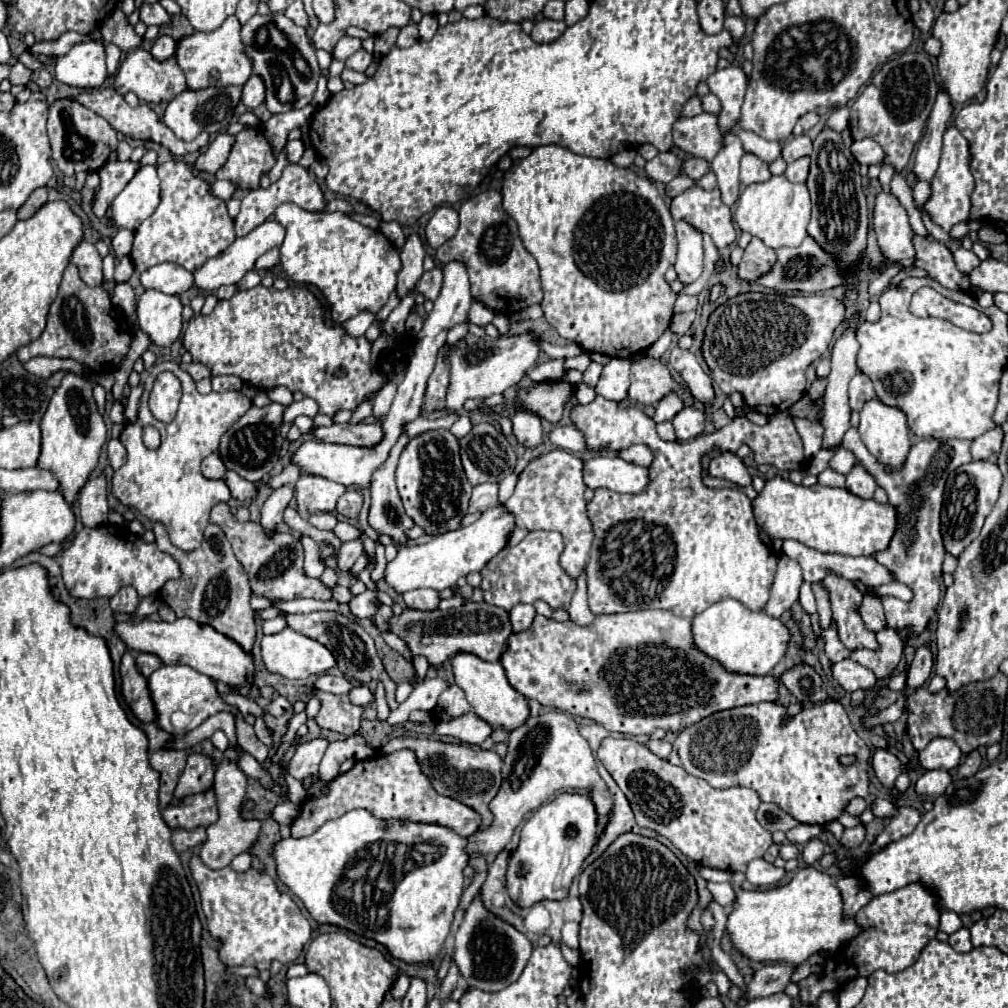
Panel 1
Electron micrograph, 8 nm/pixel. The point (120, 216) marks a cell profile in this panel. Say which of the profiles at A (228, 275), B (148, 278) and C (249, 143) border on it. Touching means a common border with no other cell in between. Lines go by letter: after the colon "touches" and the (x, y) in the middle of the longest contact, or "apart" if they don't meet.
A: apart
B: apart
C: apart

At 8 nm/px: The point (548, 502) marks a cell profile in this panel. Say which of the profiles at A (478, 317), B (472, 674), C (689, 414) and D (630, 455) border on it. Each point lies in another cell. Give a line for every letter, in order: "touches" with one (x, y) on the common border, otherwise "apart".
A: apart
B: apart
C: apart
D: apart

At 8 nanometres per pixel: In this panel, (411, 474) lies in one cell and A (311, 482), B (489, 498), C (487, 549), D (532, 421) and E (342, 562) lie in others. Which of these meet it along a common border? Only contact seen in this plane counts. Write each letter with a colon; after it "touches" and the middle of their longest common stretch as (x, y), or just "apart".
A: apart
B: touches (469, 499)
C: touches (449, 531)
D: apart
E: apart

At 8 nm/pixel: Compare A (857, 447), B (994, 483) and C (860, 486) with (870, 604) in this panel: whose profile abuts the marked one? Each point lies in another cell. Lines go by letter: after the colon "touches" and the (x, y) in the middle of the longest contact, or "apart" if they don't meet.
A: touches (883, 612)
B: apart
C: apart

